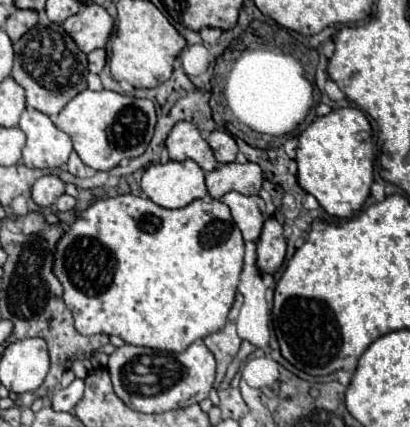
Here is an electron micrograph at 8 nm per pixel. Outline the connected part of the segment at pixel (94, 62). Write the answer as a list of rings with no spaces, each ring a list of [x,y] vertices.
[[[97,49],[97,51],[89,53],[87,59],[89,59],[89,71],[91,73],[101,73],[101,69],[105,67],[105,51]]]

